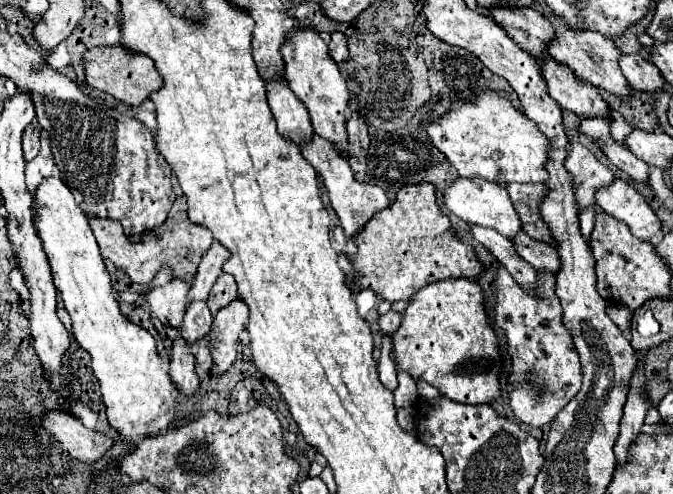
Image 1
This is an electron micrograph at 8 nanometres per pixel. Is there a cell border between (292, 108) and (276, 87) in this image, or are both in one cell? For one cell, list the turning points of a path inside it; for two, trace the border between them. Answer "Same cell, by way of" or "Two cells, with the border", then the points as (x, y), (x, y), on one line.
Same cell, by way of (289, 95)

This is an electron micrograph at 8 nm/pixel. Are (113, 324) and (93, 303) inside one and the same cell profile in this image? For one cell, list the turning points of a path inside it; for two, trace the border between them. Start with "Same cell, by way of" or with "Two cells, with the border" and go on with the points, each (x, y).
Same cell, by way of (105, 315)

